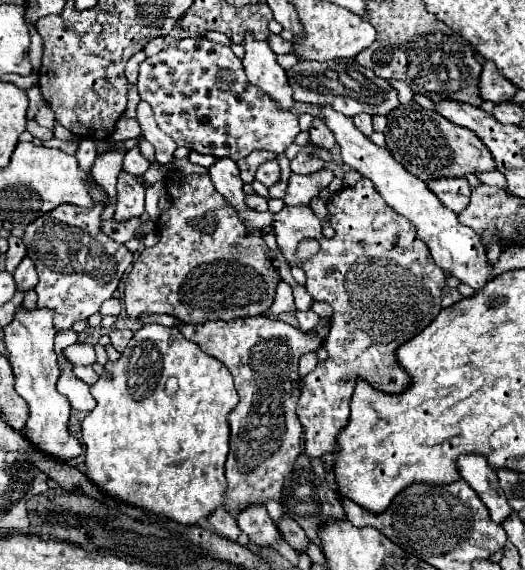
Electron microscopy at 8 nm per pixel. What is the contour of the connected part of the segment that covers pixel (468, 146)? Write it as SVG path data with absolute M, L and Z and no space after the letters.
M410 103L400 105L394 109L394 113L388 113L386 119L386 149L390 149L394 159L422 181L440 177L466 177L470 173L486 173L496 169L496 161L490 155L490 149L486 149L476 133L446 121L434 111L426 111L420 105Z

